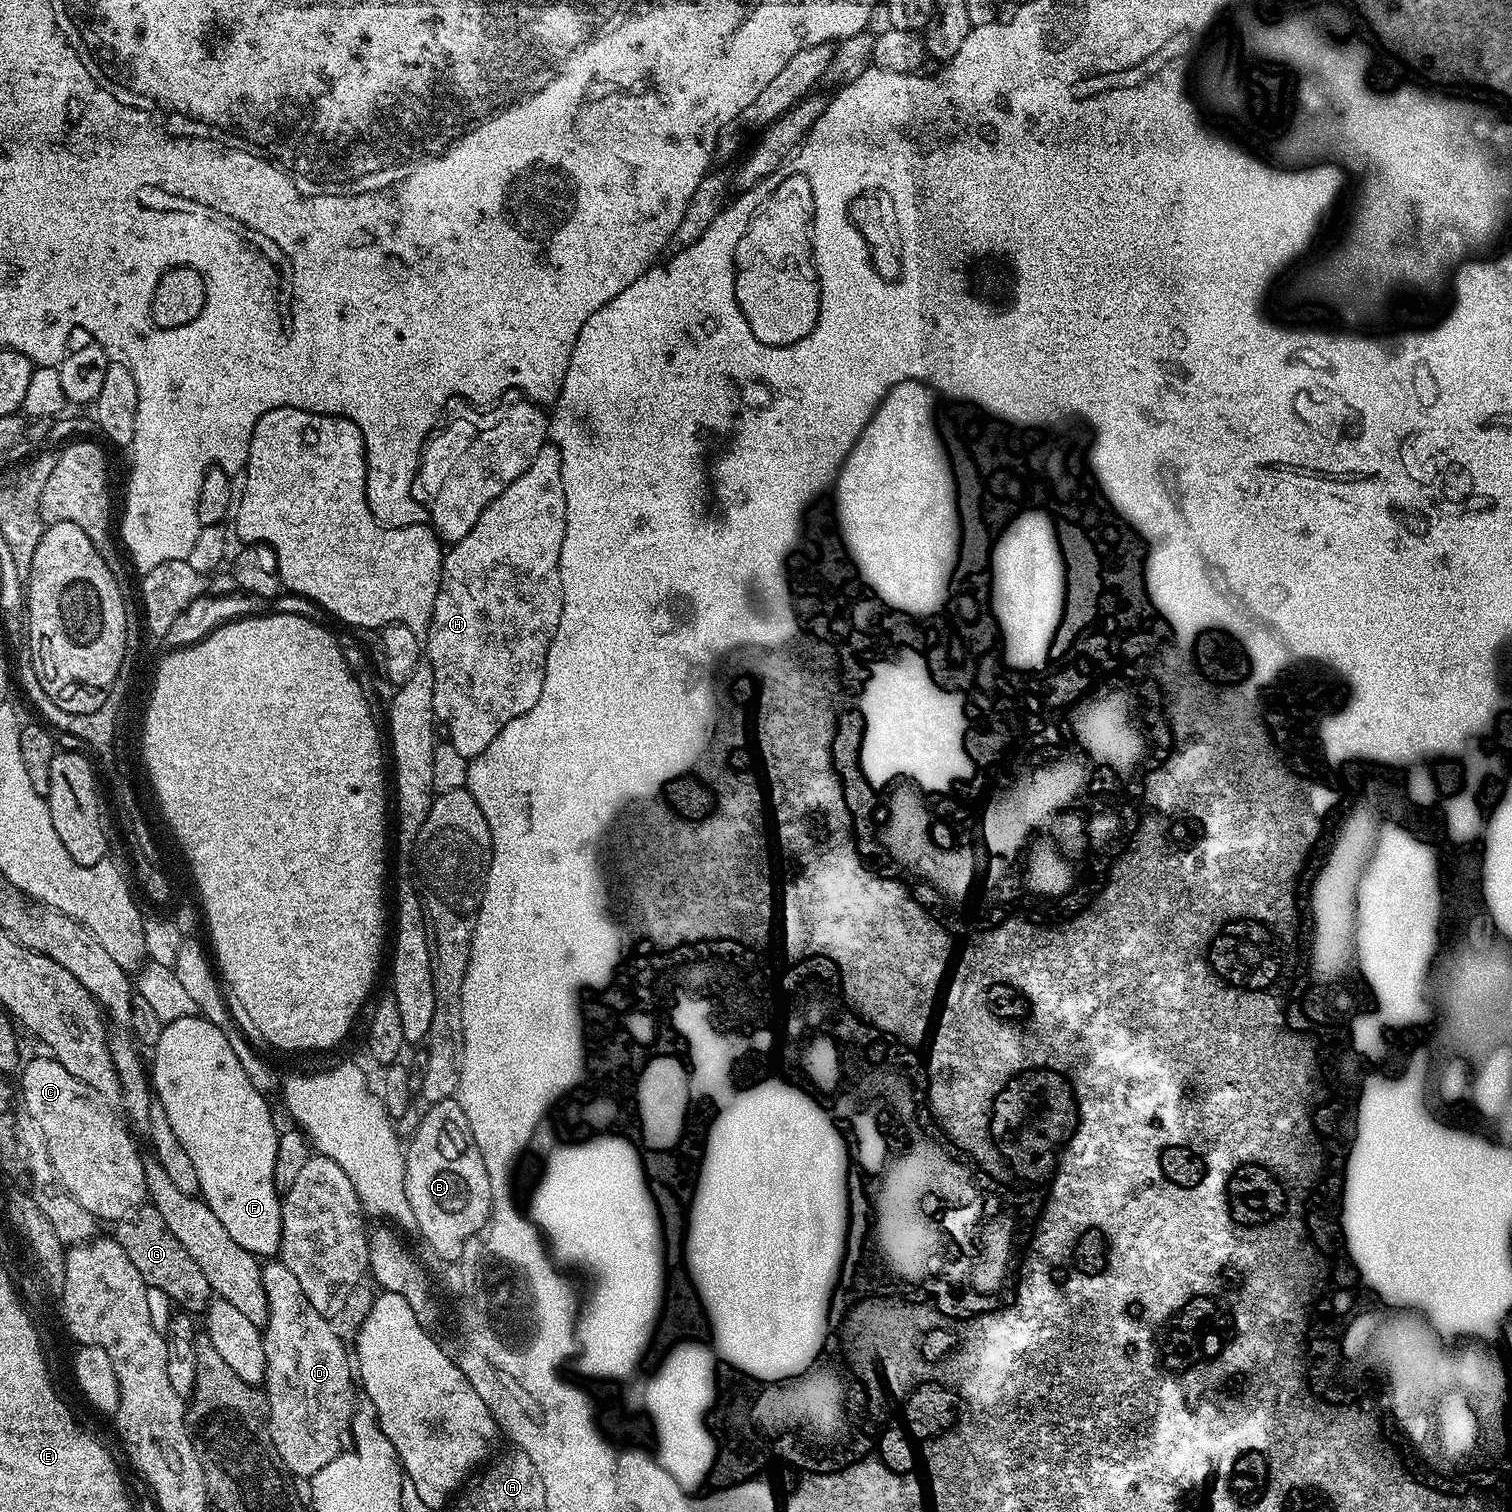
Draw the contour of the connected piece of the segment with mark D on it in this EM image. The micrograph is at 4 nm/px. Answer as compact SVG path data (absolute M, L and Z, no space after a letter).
M269 1259L261 1267L260 1273L268 1303L268 1320L262 1329L266 1350L266 1374L262 1391L268 1398L270 1438L274 1442L274 1450L278 1450L278 1458L282 1458L284 1468L289 1474L293 1477L311 1478L318 1474L318 1470L322 1470L322 1466L338 1458L349 1443L352 1415L356 1413L358 1399L354 1364L350 1359L349 1349L348 1352L344 1349L339 1334L332 1329L333 1321L314 1310L302 1292L301 1283L294 1278L293 1271L288 1270L281 1259Z

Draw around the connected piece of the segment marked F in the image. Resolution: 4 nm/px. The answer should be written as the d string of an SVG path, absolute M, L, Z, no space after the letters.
M197 1014L178 1018L163 1025L161 1036L151 1049L150 1085L155 1103L166 1110L170 1130L194 1162L198 1174L199 1195L214 1210L218 1222L226 1226L226 1234L257 1258L272 1258L280 1251L282 1238L282 1196L274 1182L274 1158L278 1154L278 1127L272 1117L265 1093L259 1092L250 1082L242 1062L234 1054L226 1034L209 1020Z

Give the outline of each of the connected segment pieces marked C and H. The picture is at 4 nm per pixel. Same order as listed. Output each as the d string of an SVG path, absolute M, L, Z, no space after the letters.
M45 1058L32 1060L27 1064L28 1061L18 1072L18 1096L19 1099L20 1096L24 1099L23 1111L28 1112L34 1122L38 1122L38 1130L42 1130L42 1138L46 1138L46 1150L50 1154L50 1162L60 1179L60 1185L75 1200L82 1202L82 1206L86 1206L86 1210L90 1210L97 1221L119 1222L125 1216L132 1215L145 1203L148 1187L144 1177L144 1160L136 1149L131 1134L124 1129L125 1121L118 1115L117 1109L86 1082L74 1078L74 1074L70 1074L70 1070L66 1070L66 1066L62 1066L57 1060Z
M548 442L527 470L482 510L478 522L474 522L474 530L443 553L440 589L438 598L434 598L432 621L426 633L426 662L434 670L437 721L448 731L448 743L469 762L502 734L506 722L522 718L542 698L546 654L562 618L560 555L565 534L562 458L555 444Z

